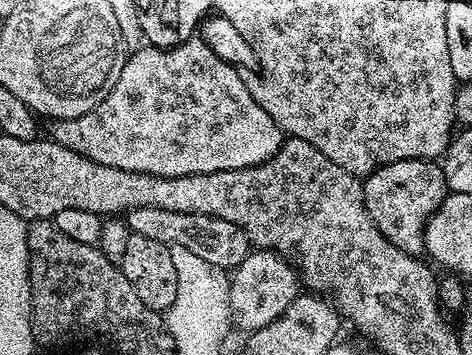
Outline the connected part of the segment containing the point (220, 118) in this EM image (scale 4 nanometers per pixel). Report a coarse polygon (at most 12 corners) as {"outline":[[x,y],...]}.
{"outline":[[199,38],[140,47],[50,140],[98,165],[184,177],[285,140]]}

